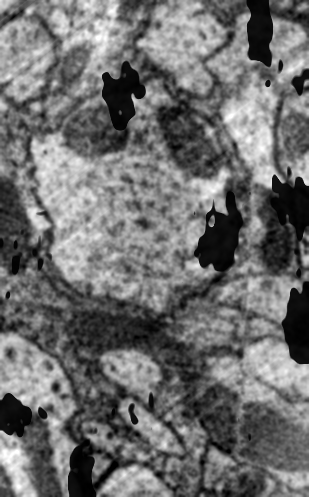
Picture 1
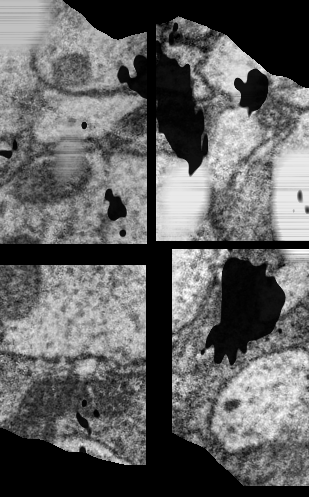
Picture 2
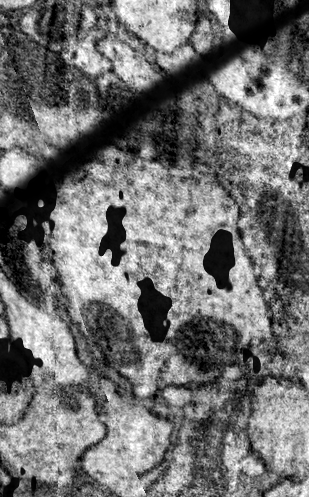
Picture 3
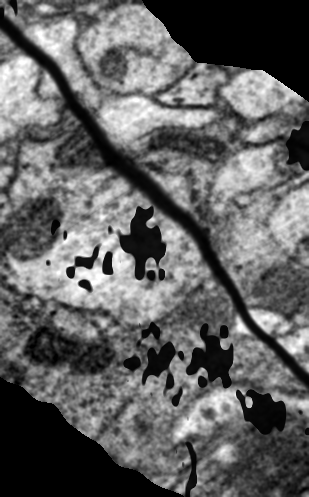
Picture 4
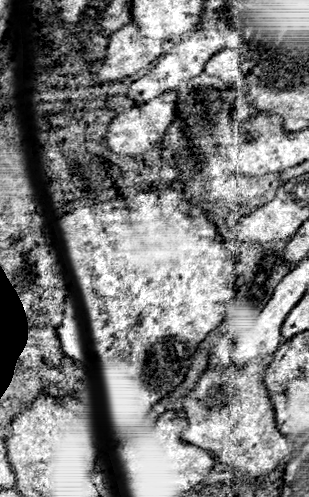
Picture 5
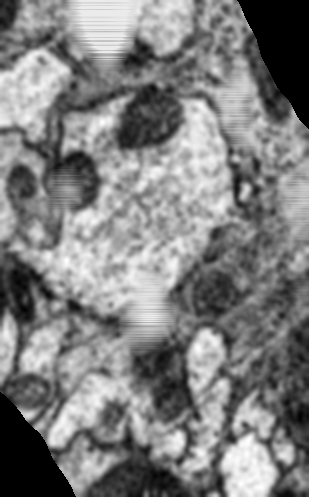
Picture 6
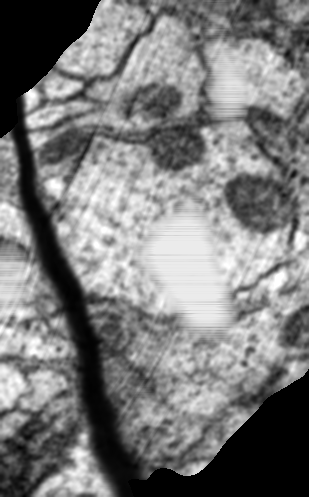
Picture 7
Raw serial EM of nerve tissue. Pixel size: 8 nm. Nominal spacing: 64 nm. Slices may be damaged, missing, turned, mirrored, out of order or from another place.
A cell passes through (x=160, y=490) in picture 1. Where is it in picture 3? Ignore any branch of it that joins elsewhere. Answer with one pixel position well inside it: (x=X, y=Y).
(x=161, y=18)

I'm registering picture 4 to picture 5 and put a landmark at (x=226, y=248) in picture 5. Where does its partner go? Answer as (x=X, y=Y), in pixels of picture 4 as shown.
(x=193, y=191)

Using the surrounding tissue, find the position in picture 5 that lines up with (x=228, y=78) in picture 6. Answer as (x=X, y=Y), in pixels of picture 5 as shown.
(x=32, y=350)

